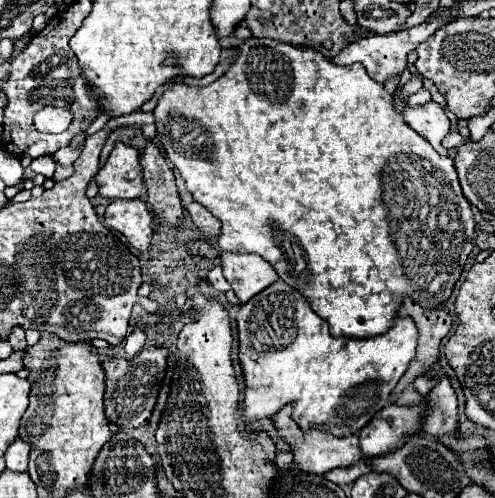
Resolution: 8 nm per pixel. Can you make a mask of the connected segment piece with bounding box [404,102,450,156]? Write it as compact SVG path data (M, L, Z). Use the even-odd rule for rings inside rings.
M428 102L420 108L406 108L404 122L420 136L424 136L440 155L448 156L448 150L440 145L440 142L450 134L450 118L446 116L444 106Z

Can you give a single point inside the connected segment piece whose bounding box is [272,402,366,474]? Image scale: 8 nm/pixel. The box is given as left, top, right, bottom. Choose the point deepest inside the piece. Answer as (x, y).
(318, 451)

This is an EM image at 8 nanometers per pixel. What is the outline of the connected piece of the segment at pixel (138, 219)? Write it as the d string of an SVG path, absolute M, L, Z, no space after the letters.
M140 198L112 200L106 208L104 224L124 234L136 250L146 250L150 246L152 214L148 204Z

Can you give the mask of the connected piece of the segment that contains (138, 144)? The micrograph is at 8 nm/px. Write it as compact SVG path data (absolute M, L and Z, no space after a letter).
M122 126L122 128L116 128L108 134L106 138L106 144L102 148L102 156L100 156L100 166L106 162L110 150L114 148L114 142L116 140L122 140L124 144L136 148L136 150L142 150L144 148L144 136L142 136L142 130L138 126Z

